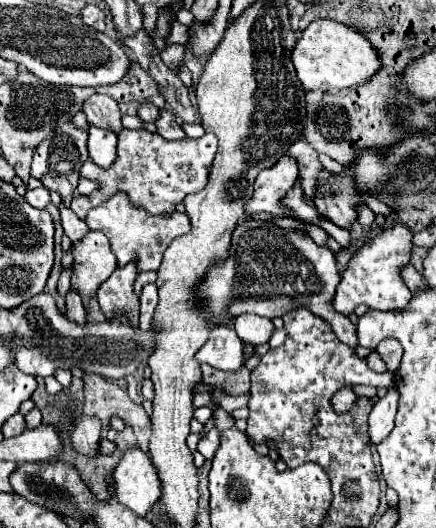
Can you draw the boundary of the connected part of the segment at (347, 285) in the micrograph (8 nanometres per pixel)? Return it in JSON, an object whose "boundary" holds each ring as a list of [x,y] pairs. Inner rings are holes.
{"boundary":[[[395,222],[391,228],[381,230],[379,234],[367,238],[361,248],[351,256],[347,270],[343,272],[341,284],[337,288],[333,306],[341,314],[351,314],[359,304],[365,304],[375,310],[399,310],[405,308],[411,300],[411,292],[401,278],[401,268],[411,264],[413,254],[413,230],[403,224]]]}

